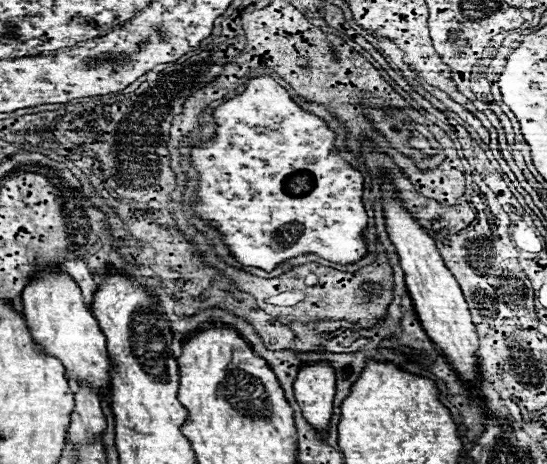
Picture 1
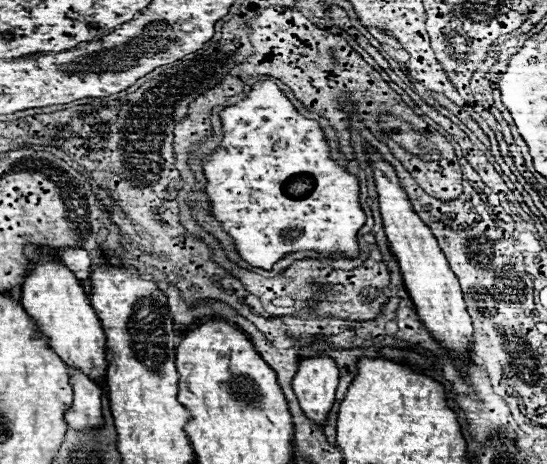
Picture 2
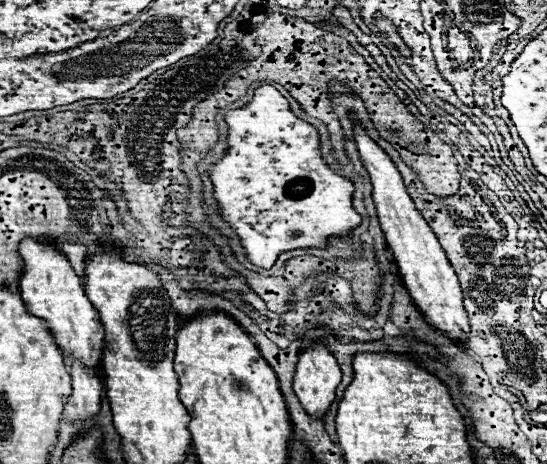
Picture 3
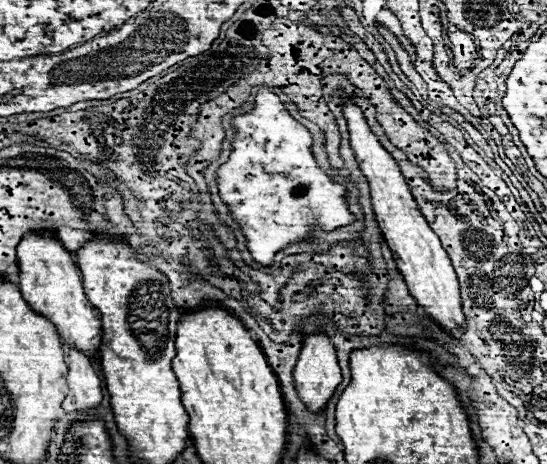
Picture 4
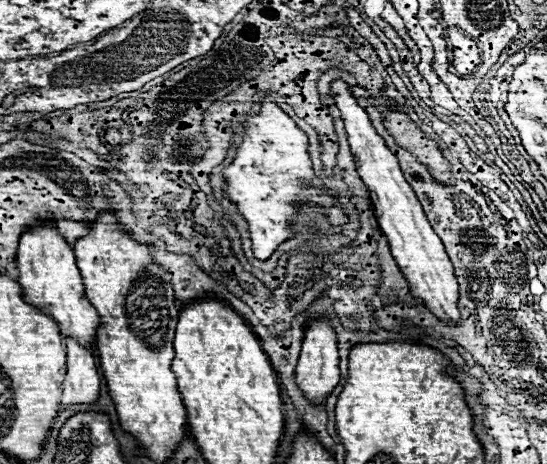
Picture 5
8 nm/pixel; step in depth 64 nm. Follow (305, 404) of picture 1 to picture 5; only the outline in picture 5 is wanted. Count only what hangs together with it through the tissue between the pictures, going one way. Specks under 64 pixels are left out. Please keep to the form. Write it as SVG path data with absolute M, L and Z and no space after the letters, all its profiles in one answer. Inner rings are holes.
M316 318L310 322L306 328L304 340L302 340L302 350L296 366L296 384L304 392L304 396L310 402L324 402L328 394L338 386L340 382L340 372L338 372L338 340L336 332L330 326L328 318Z

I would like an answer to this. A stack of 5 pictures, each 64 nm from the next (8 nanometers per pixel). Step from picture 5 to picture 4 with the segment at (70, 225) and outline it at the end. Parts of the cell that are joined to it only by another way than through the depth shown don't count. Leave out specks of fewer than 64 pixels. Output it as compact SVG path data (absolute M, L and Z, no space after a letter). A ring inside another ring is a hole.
M62 226L56 236L58 236L58 238L64 242L64 246L74 254L76 248L80 248L80 244L86 242L86 234L88 234L88 232L84 232L84 230L76 230L76 228L70 228L70 226Z

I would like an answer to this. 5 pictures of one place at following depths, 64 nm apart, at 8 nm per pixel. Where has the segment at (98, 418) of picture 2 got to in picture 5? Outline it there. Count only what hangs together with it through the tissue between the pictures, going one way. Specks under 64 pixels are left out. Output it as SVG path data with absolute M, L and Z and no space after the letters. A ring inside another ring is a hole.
M66 338L68 348L68 374L64 380L62 404L90 404L98 400L100 376L96 360L88 348L80 346L74 338Z

